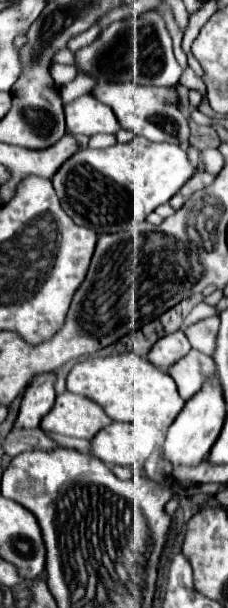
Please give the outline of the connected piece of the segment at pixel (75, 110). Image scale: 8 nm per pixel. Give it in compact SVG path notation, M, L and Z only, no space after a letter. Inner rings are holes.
M83 94L65 106L67 130L71 134L115 134L121 124L117 122L113 110L93 98L91 94Z

